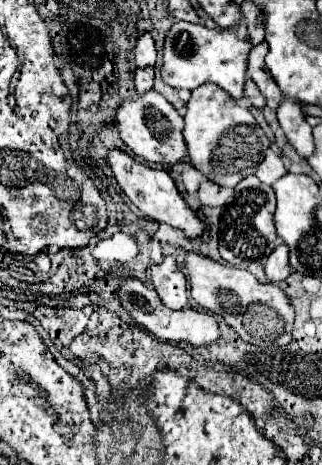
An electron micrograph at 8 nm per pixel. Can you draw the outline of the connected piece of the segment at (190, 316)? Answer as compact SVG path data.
M127 278L119 284L119 300L123 304L123 308L131 314L131 318L145 330L149 330L153 336L157 336L159 340L167 340L167 342L187 342L193 346L209 346L219 338L219 324L215 314L209 312L197 312L193 308L185 308L185 310L169 310L161 298L157 296L157 292L153 288L143 286L141 280L137 278Z

